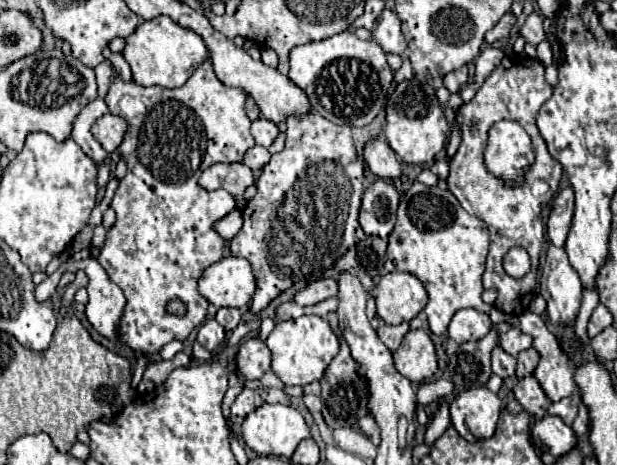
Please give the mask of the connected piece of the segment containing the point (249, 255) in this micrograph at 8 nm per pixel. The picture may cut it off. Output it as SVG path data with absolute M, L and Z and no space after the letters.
M315 111L289 115L285 149L263 165L257 195L243 207L243 227L229 241L235 257L251 263L257 289L249 311L259 315L277 295L301 279L331 269L355 245L363 193L363 163L353 145L351 127L335 125Z

